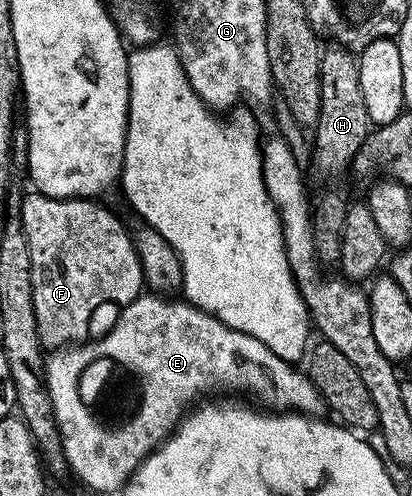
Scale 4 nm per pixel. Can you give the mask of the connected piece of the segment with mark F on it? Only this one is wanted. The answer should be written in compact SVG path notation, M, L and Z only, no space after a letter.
M33 191L32 196L24 196L20 202L20 220L24 223L24 233L30 250L32 267L32 301L34 318L38 326L41 345L75 346L89 339L88 327L92 315L103 304L123 306L137 300L145 291L146 281L136 252L133 233L111 212L103 208L103 203L92 198L59 200Z

